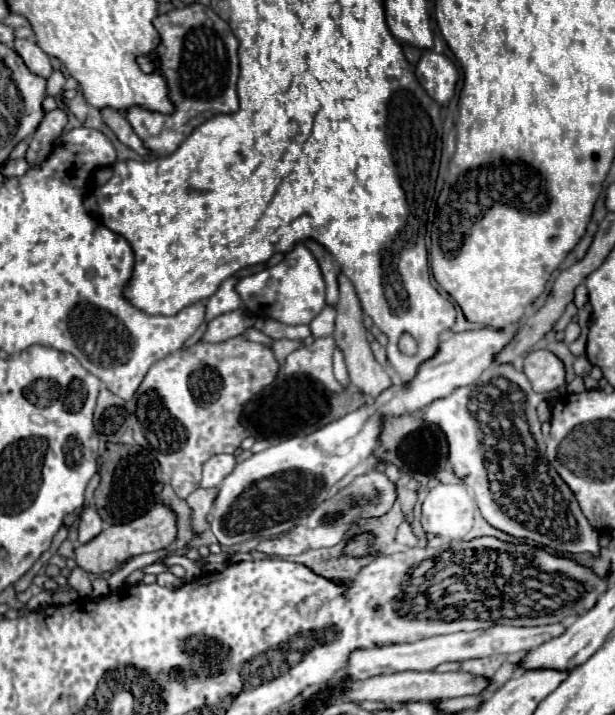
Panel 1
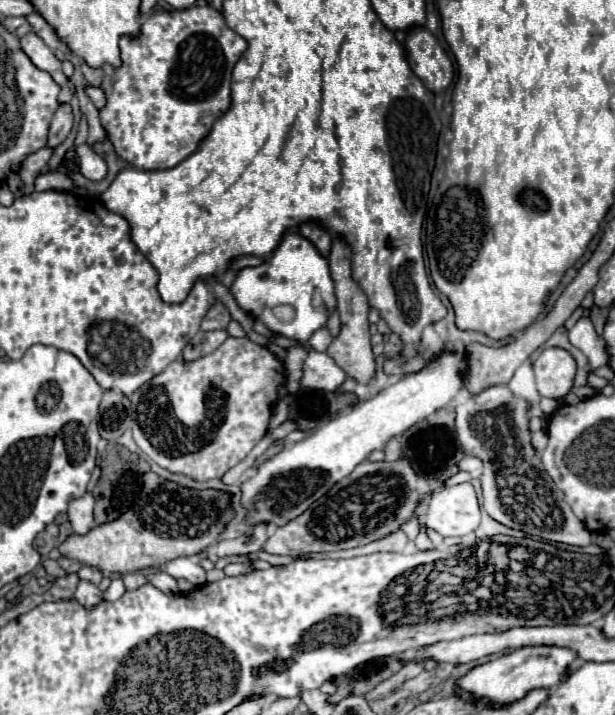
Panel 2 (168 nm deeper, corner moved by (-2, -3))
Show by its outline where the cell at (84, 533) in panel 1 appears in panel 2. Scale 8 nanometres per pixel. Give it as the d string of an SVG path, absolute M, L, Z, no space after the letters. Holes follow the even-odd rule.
M85 492L81 498L69 500L67 516L69 516L69 522L71 522L71 526L77 534L85 534L87 530L91 530L95 526L93 504L95 504L95 498L93 498L91 492Z

